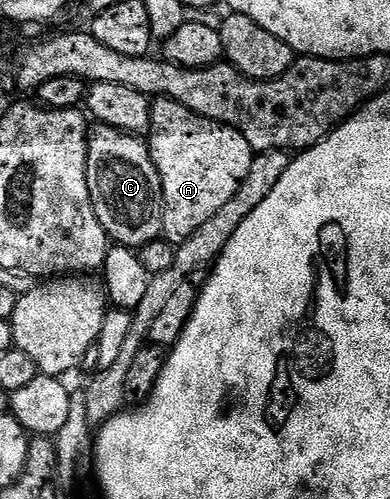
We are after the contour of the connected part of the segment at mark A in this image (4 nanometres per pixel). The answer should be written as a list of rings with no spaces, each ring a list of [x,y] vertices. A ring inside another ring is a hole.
[[[156,98],[152,100],[150,126],[146,143],[158,166],[164,191],[163,239],[180,245],[198,226],[210,222],[242,186],[250,174],[254,155],[250,142],[236,128],[194,114],[182,102]]]

